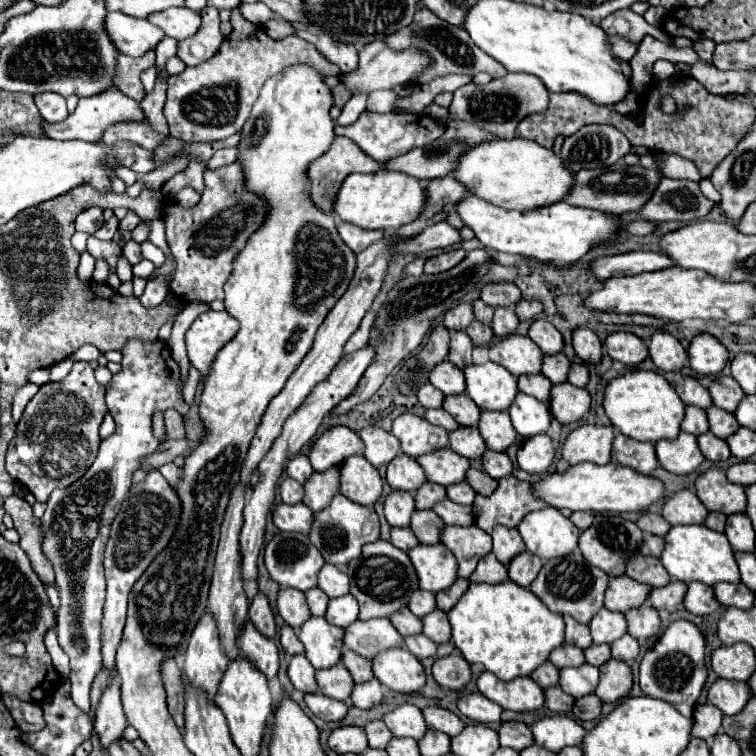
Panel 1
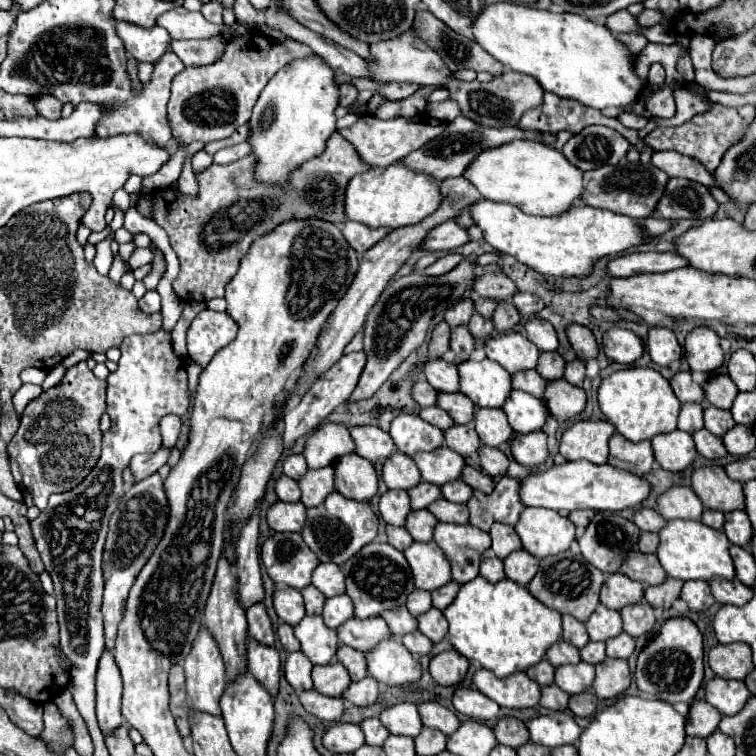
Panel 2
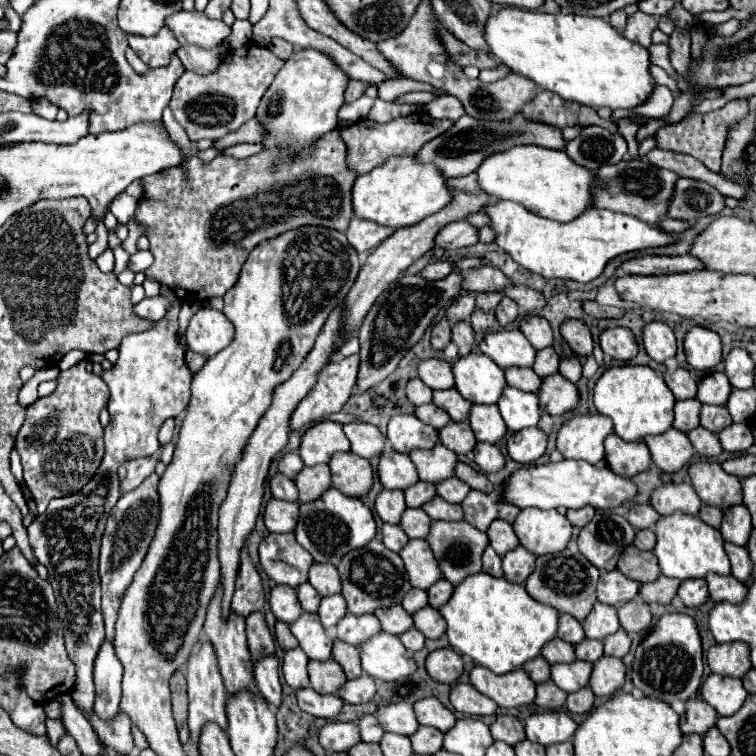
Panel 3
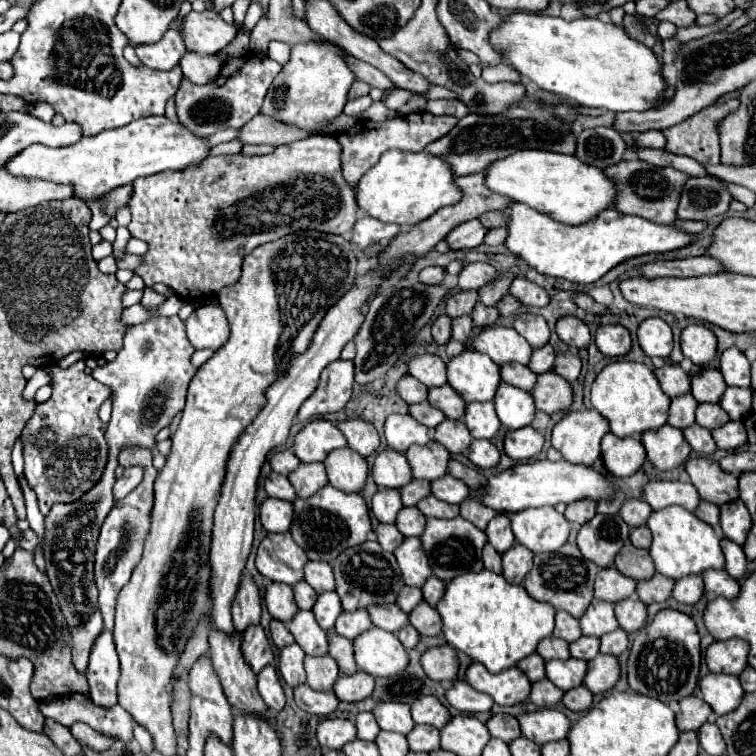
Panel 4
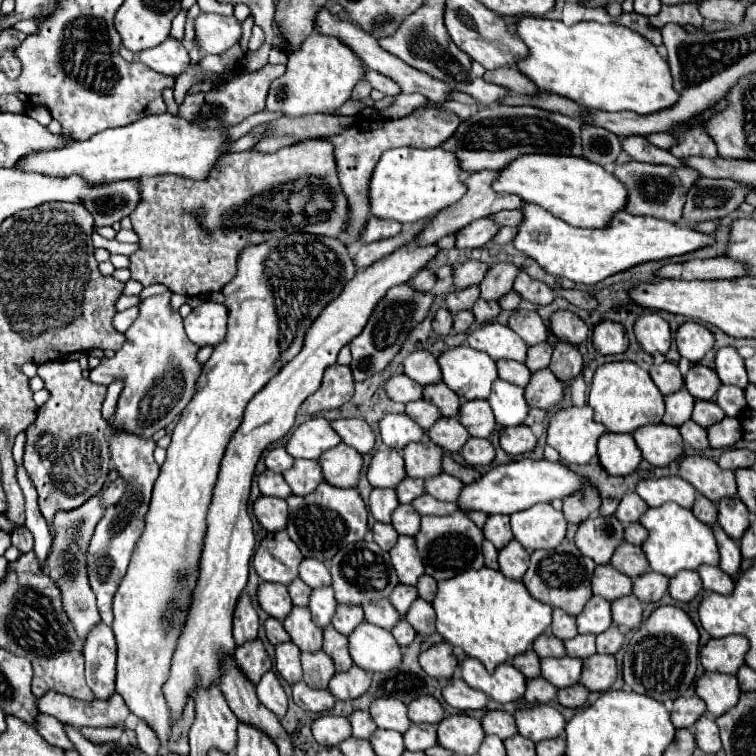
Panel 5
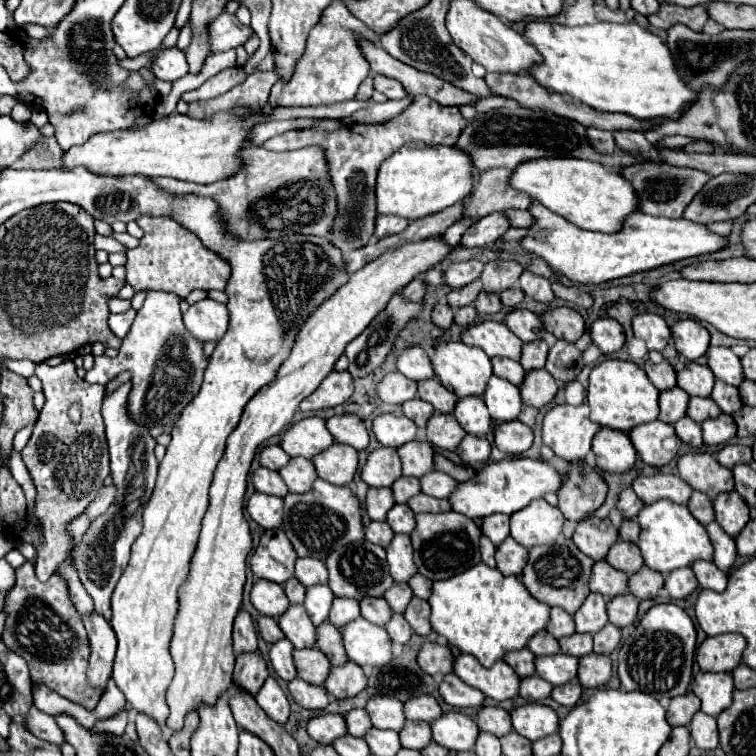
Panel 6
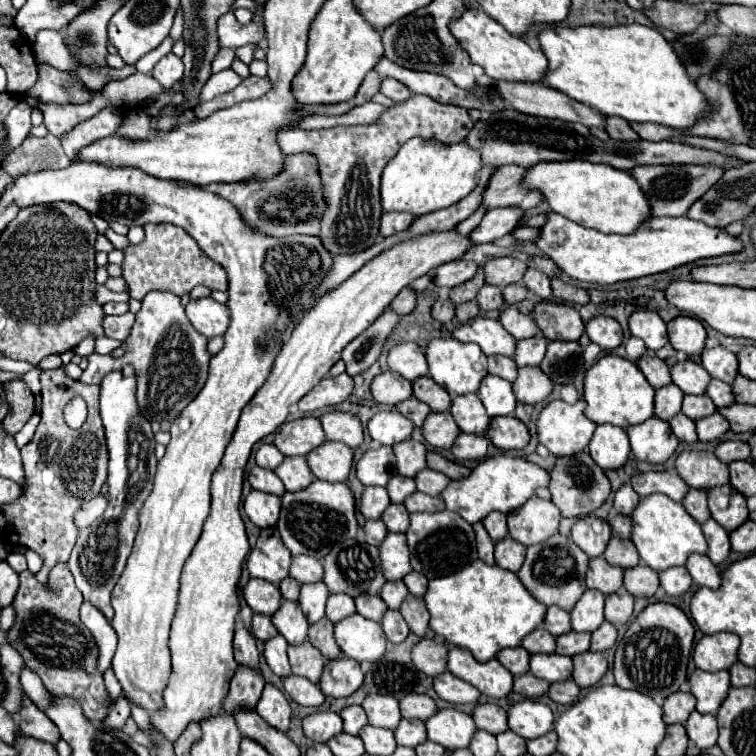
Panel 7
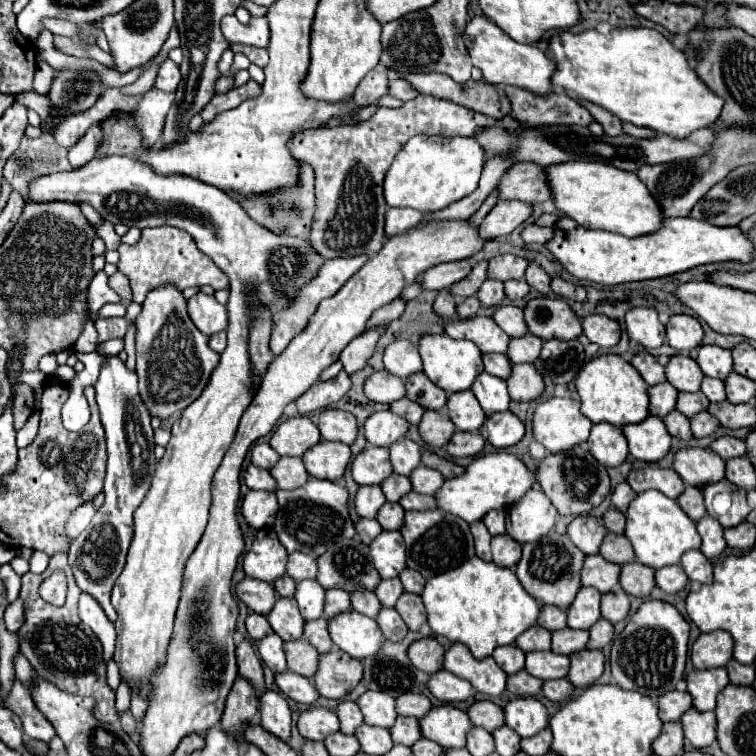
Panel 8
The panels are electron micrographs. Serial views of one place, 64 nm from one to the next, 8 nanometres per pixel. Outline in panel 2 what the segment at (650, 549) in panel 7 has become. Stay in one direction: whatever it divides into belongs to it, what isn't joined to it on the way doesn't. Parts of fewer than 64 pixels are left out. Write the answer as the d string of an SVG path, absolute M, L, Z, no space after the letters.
M668 520L660 530L660 544L656 556L664 566L666 576L678 580L710 580L714 576L734 578L734 564L728 554L730 542L722 530L708 528L700 520Z

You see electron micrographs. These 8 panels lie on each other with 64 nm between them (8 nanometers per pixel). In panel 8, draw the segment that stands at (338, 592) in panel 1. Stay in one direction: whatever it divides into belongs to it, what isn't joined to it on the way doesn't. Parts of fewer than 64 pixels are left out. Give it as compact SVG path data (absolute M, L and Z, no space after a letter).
M292 552L288 554L288 576L296 582L306 578L316 578L316 560L304 552Z

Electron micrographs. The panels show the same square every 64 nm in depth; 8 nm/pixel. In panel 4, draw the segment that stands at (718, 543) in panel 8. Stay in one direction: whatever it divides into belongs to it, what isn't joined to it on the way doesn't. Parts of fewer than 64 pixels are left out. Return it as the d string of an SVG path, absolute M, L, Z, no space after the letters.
M722 538L720 546L722 546L724 558L726 558L726 568L724 570L730 576L734 576L736 580L742 580L744 574L746 574L746 556L744 556L742 546L738 546L736 542L732 542L728 538Z

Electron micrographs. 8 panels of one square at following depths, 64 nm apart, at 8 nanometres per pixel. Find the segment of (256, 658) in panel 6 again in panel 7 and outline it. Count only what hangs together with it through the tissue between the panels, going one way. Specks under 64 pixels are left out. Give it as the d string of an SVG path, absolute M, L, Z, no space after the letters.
M238 666L232 682L230 682L230 692L224 700L224 710L226 714L234 714L238 710L254 710L260 694L264 688L264 678L260 672L248 670L246 666Z

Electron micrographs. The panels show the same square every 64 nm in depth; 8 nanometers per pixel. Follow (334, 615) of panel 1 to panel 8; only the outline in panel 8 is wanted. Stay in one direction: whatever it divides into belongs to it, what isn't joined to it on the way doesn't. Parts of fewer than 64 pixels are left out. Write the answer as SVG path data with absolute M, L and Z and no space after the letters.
M316 580L296 582L296 602L304 620L316 620L324 612L324 588Z

